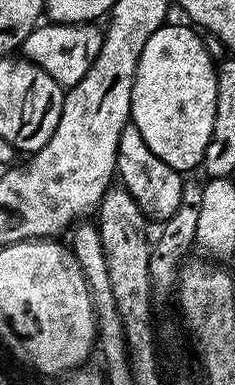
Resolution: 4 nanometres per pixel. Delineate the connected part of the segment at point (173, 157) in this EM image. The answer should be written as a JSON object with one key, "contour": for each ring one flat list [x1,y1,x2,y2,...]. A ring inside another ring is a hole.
{"contour":[[162,26,152,34,150,41,146,41,146,49,142,49,142,57,138,57,130,121,142,133,142,141,166,165,188,173,191,167,203,164,206,145,210,145,217,64,206,53,203,38,191,26,172,26]]}

